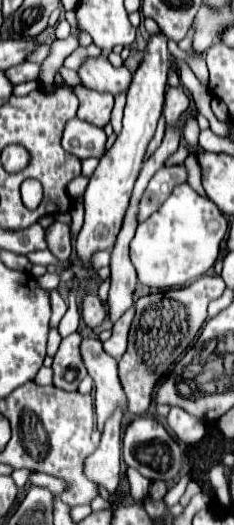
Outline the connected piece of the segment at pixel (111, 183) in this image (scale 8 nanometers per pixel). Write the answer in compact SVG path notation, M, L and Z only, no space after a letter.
M162 32L150 36L144 56L134 72L130 88L128 88L128 102L124 108L124 128L122 128L120 136L116 138L114 146L100 158L100 164L94 170L94 174L90 176L90 182L86 186L86 192L84 192L86 214L84 214L84 226L76 240L76 252L82 258L84 268L88 268L88 270L92 270L92 266L88 264L88 258L92 256L92 252L114 248L114 240L120 232L122 218L124 218L124 212L126 212L130 196L132 196L134 180L138 178L138 168L142 166L146 146L152 140L156 122L162 114L164 86L166 86L168 66L170 66L170 60L168 60L170 52L166 48L166 42L168 42L168 38Z

